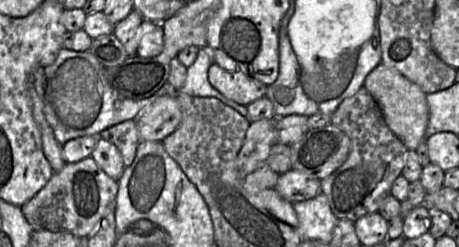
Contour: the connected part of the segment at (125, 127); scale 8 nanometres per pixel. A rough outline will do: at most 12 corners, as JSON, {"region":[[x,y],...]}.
{"region":[[136,120],[101,131],[99,137],[117,147],[125,168],[141,141]]}

